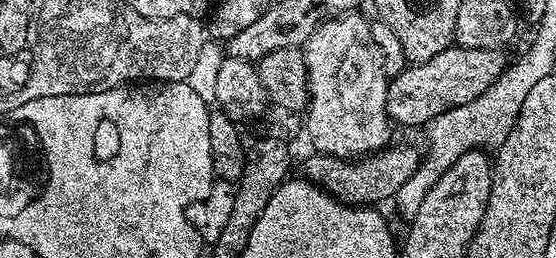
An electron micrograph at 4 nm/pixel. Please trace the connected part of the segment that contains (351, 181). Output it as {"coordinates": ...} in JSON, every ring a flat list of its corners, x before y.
{"coordinates":[[390,145,384,151,356,159,340,159,334,155,309,153,301,163,300,174,322,191,326,191,332,199,346,203,348,207,368,207,381,205,377,203,399,194,408,185,409,178,416,173,420,163,421,155,415,148]]}

